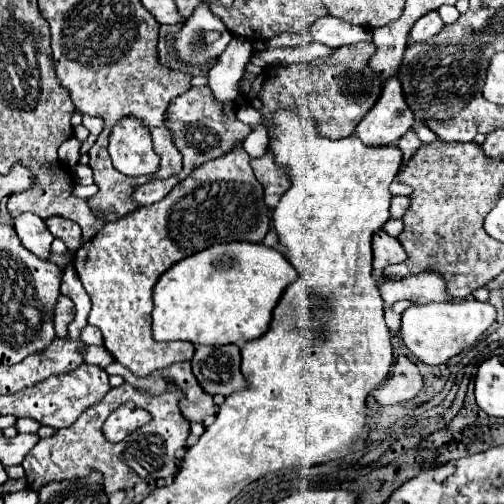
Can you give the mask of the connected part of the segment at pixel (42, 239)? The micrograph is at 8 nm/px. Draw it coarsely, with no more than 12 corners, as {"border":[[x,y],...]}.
{"border":[[33,213],[15,217],[15,231],[31,253],[51,259],[45,221]]}

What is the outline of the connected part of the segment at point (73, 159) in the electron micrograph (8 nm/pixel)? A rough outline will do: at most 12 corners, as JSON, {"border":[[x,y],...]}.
{"border":[[69,137],[59,147],[59,159],[71,169],[79,163],[81,141]]}

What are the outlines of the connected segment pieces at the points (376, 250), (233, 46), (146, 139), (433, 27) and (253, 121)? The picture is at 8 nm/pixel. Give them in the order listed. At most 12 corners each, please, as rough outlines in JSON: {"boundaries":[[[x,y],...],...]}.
{"boundaries":[[[383,229],[373,235],[373,269],[405,261],[405,249]],[[235,35],[207,79],[219,103],[241,103],[252,41]],[[133,117],[113,127],[109,155],[125,175],[159,167],[151,135]],[[437,11],[419,17],[409,41],[425,43],[445,23]],[[253,107],[237,111],[243,123],[251,127],[261,123],[261,113]]]}

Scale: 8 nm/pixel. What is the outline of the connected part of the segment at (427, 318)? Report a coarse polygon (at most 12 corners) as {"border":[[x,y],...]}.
{"border":[[481,301],[413,305],[401,337],[423,363],[467,349],[495,321]]}

